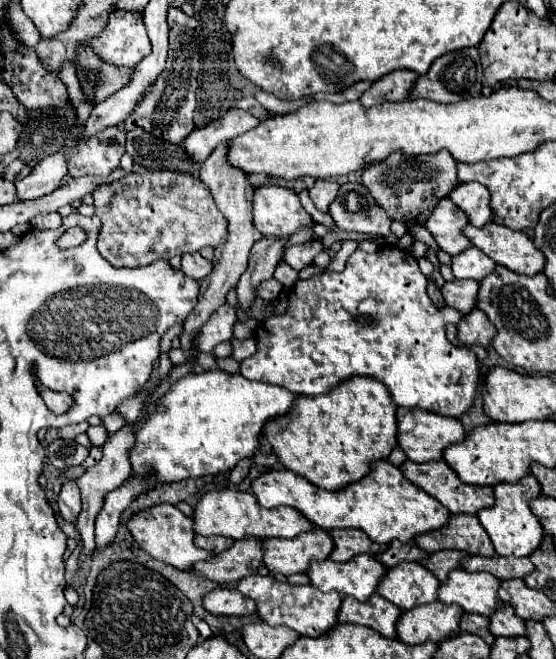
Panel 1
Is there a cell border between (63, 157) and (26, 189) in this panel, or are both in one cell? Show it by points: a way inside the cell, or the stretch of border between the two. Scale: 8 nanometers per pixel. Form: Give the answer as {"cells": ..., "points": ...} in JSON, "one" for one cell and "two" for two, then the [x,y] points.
{"cells":"one","points":[[45,177]]}

